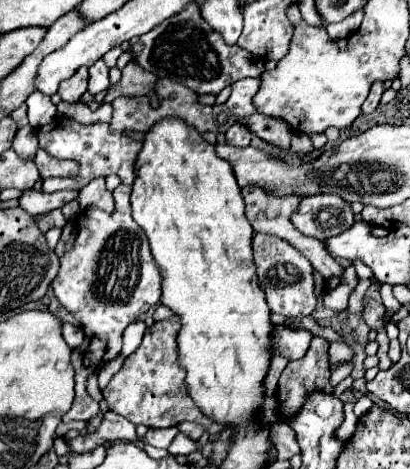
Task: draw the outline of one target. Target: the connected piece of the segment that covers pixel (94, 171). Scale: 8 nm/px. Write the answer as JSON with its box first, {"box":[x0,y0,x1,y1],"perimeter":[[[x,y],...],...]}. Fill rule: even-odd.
{"box":[37,117,141,191],"perimeter":[[[59,117],[57,123],[49,123],[37,129],[39,145],[59,159],[75,159],[81,163],[81,171],[77,177],[69,179],[45,179],[43,191],[63,191],[63,189],[83,189],[95,177],[117,175],[121,183],[133,183],[135,177],[135,155],[139,153],[141,141],[127,137],[125,133],[111,133],[107,123],[93,123],[93,125],[79,125],[65,117]]]}

